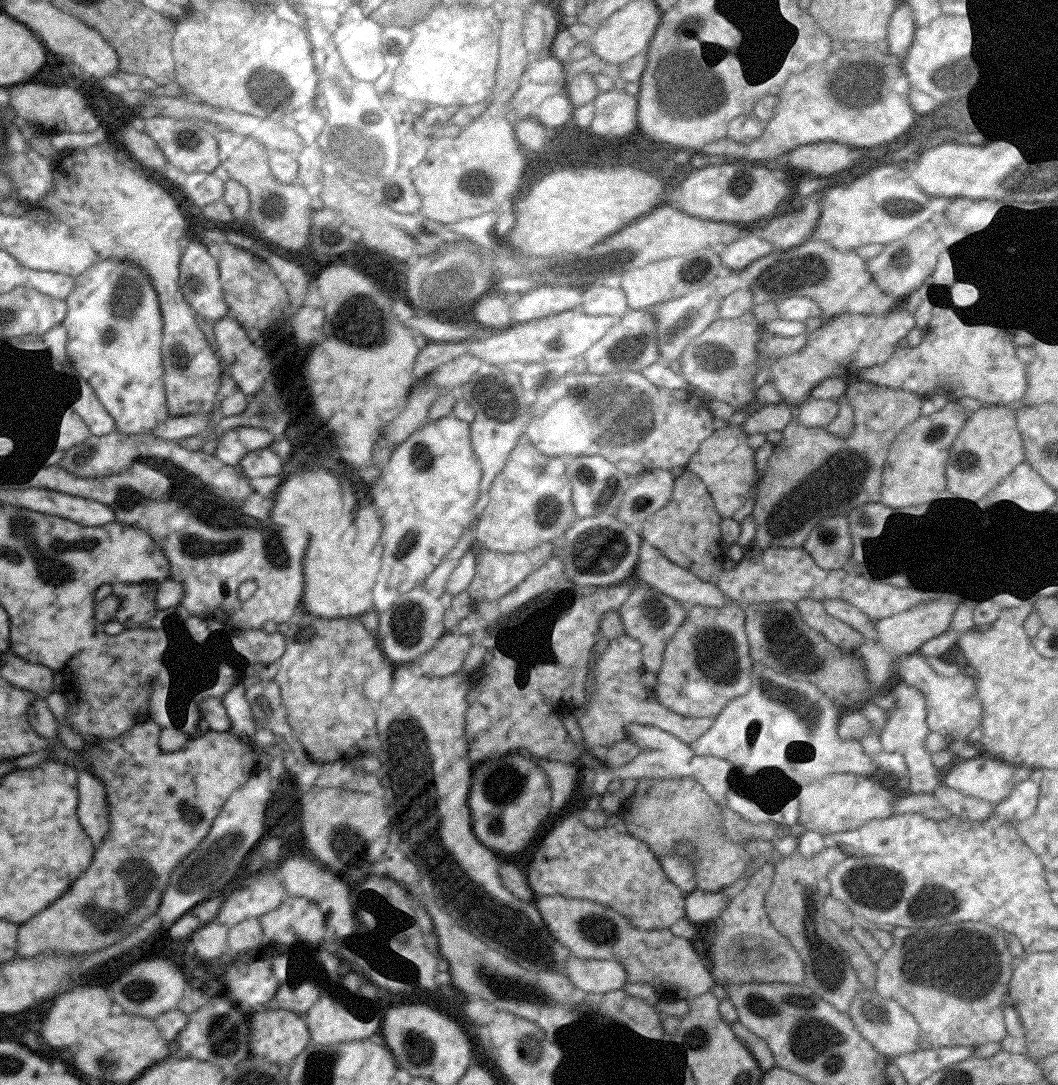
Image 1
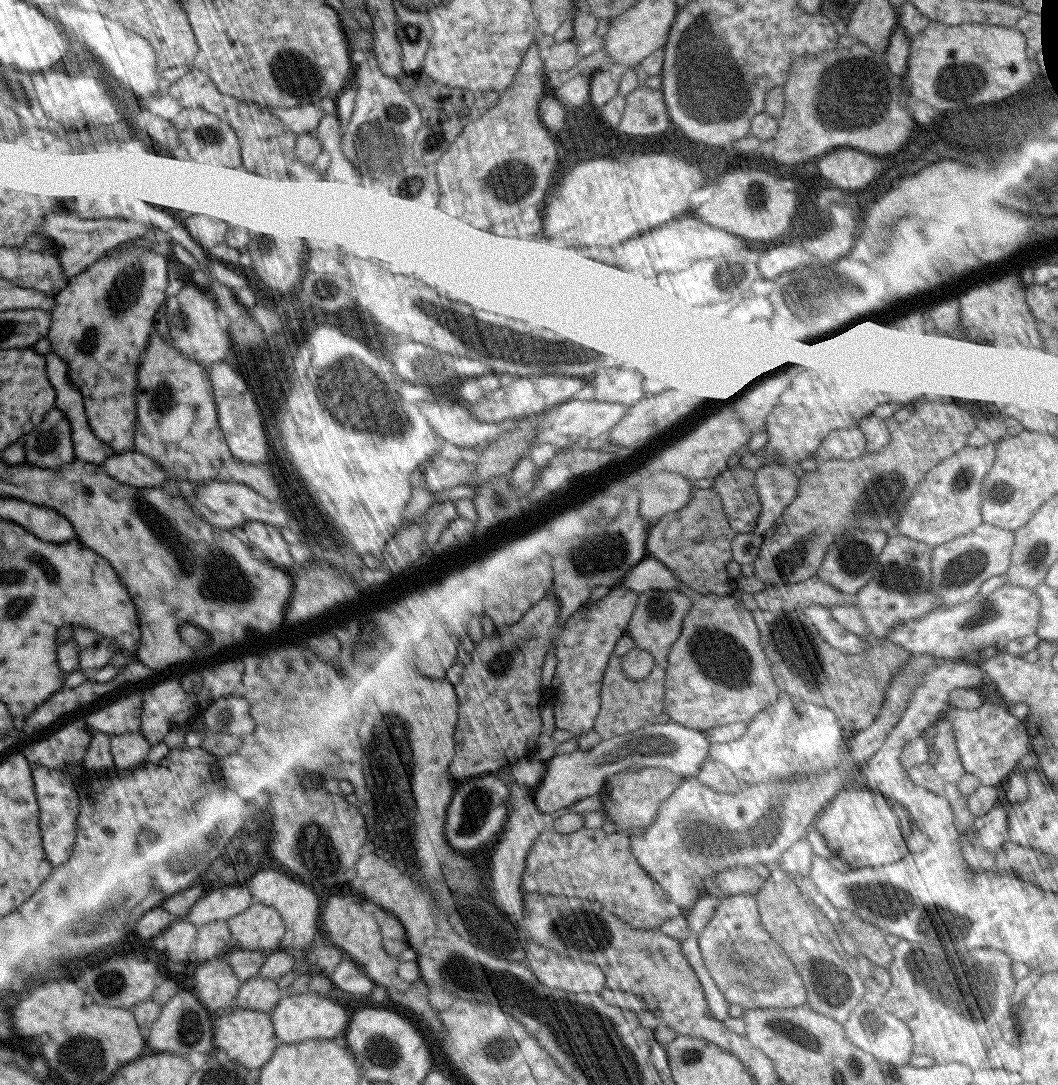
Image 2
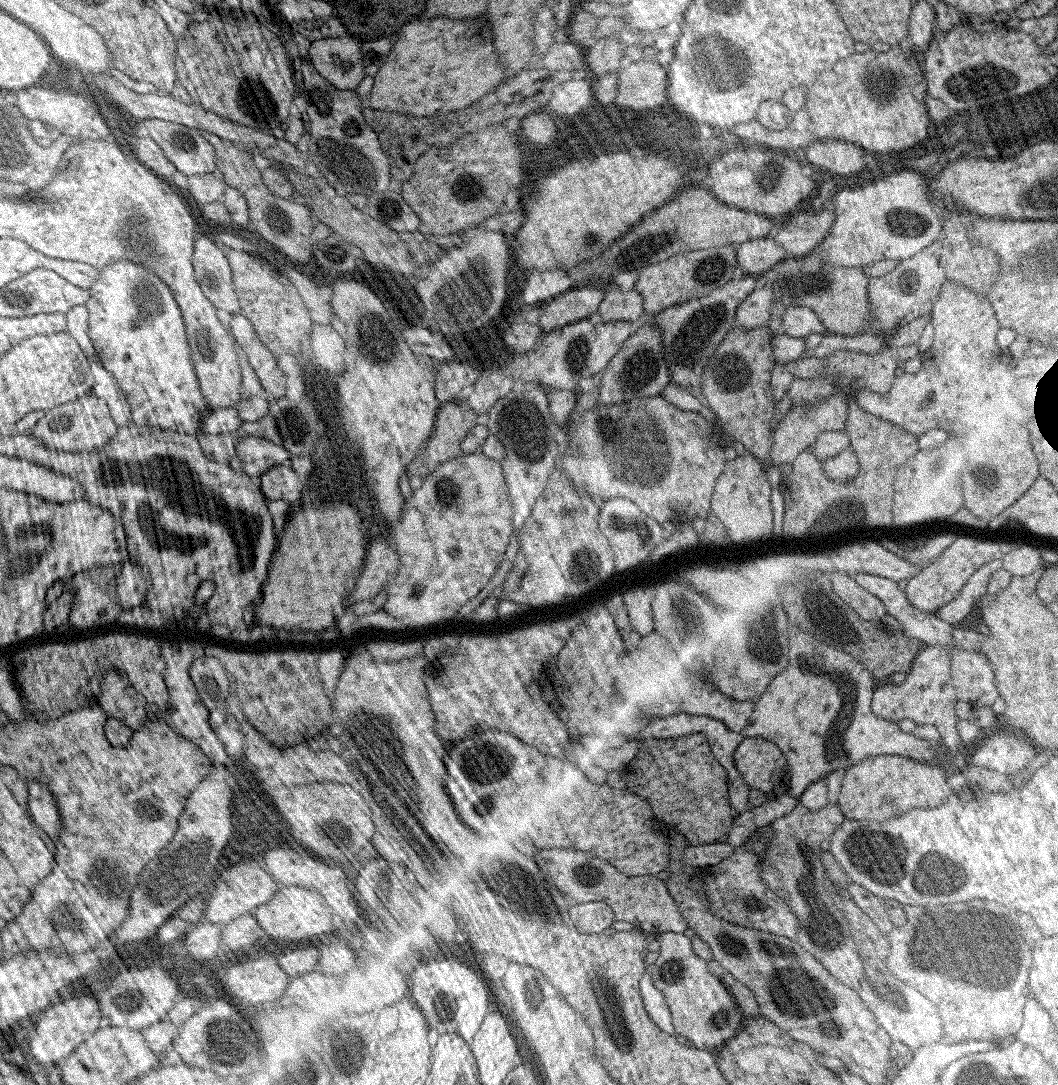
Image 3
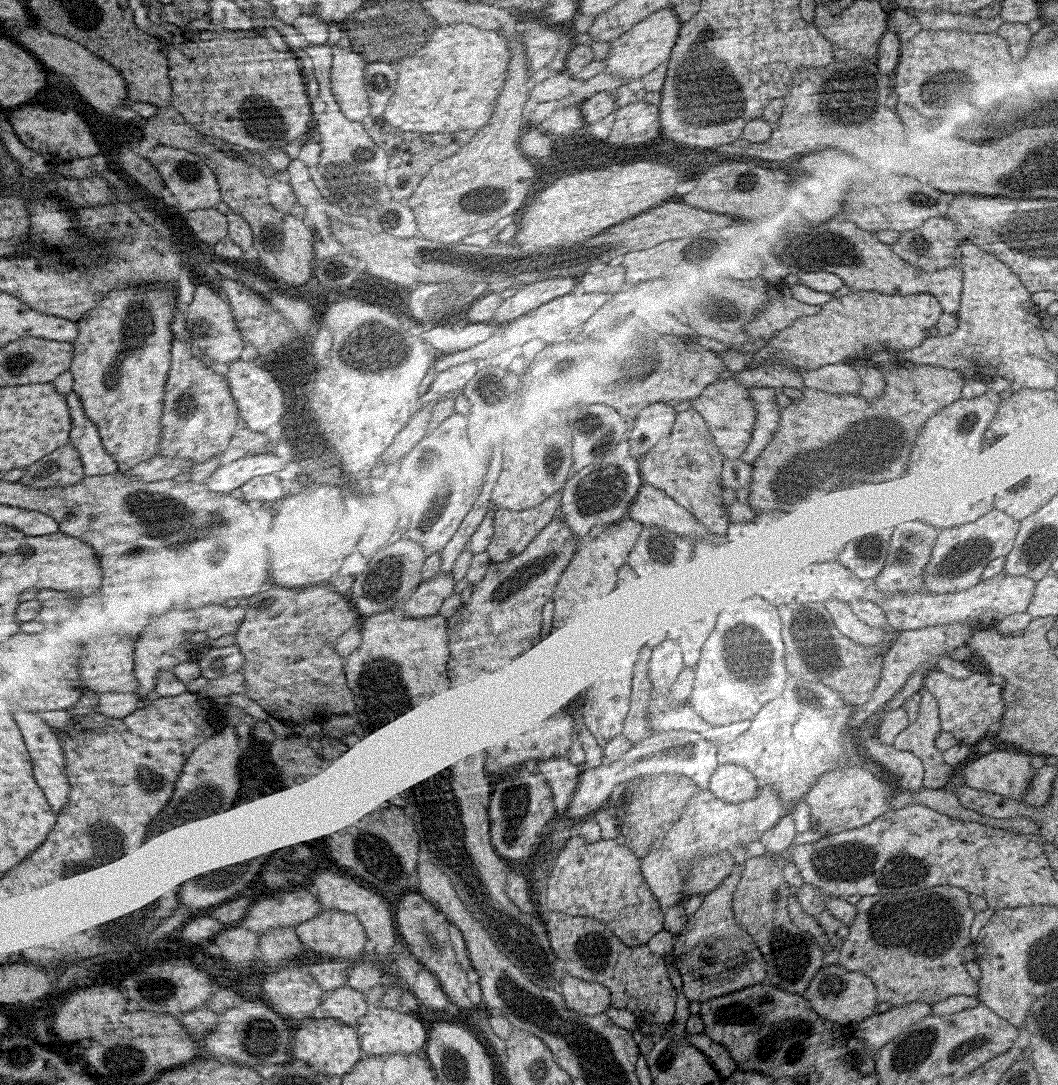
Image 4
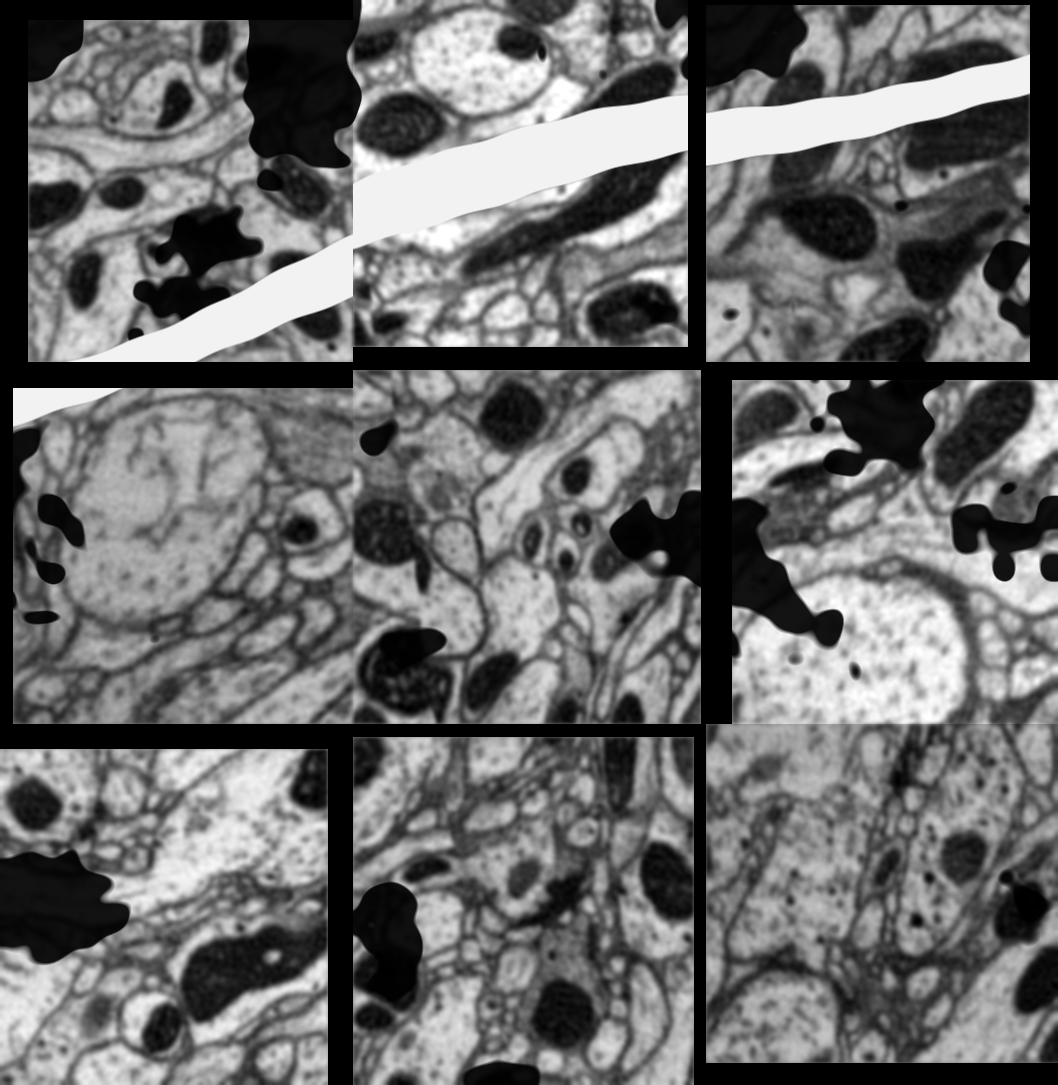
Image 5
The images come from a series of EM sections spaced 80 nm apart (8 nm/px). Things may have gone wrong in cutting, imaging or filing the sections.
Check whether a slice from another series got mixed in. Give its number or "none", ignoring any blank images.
5

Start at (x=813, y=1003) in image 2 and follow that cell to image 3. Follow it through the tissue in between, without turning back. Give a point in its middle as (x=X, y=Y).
(x=791, y=869)

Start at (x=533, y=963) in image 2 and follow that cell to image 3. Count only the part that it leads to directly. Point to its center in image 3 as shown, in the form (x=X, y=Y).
(x=588, y=918)

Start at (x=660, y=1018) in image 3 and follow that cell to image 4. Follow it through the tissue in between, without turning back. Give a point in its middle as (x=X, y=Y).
(x=641, y=1071)

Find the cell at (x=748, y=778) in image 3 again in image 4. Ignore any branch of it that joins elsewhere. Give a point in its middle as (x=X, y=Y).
(x=725, y=781)

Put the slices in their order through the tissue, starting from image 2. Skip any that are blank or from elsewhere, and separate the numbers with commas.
2, 4, 1, 3

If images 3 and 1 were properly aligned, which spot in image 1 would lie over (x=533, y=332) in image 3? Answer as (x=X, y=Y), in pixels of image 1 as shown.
(x=516, y=317)

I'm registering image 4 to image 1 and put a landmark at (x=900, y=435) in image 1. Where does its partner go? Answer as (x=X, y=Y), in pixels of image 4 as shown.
(x=938, y=416)

